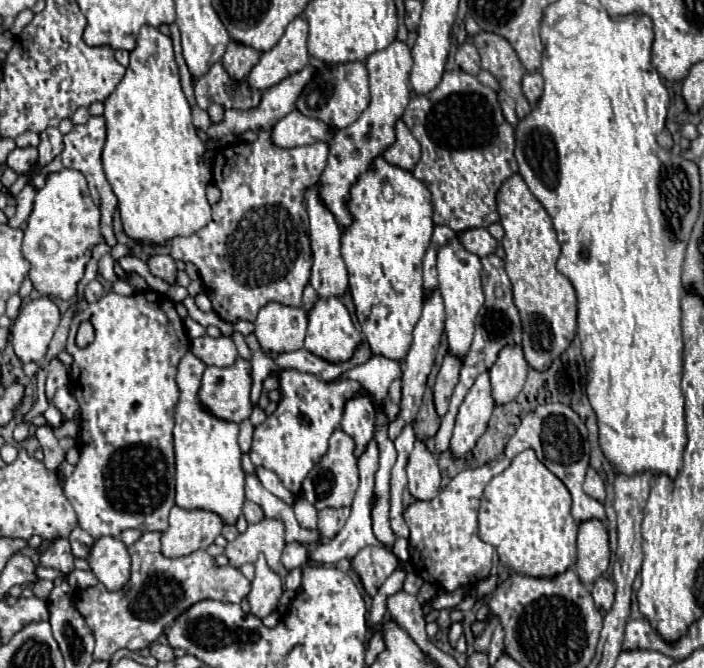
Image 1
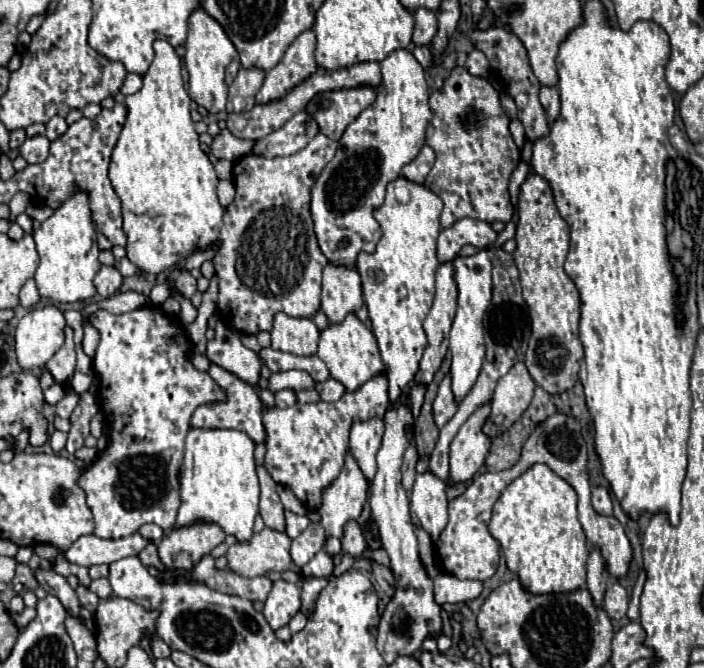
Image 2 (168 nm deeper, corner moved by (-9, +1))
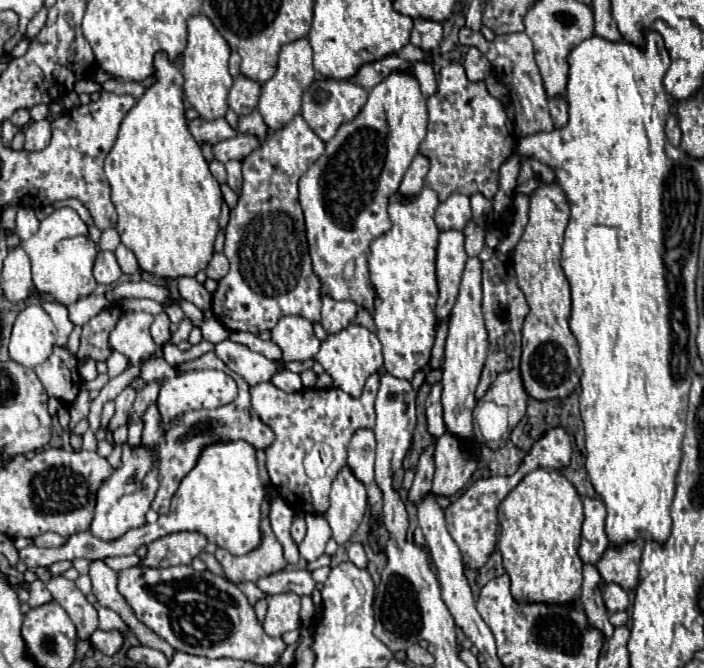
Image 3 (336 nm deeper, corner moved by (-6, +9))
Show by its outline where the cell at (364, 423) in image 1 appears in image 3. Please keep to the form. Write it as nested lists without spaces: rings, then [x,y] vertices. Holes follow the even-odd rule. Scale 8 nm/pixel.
[[[359,429],[351,437],[349,443],[349,459],[347,465],[351,467],[353,475],[363,483],[369,485],[373,481],[373,461],[375,461],[375,435],[371,429]]]

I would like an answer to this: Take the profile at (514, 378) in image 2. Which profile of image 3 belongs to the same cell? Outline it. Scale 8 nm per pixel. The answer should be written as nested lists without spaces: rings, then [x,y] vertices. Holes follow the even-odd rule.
[[[519,369],[499,373],[483,399],[493,401],[495,405],[505,405],[509,409],[509,429],[513,429],[525,415],[525,405],[529,399]]]

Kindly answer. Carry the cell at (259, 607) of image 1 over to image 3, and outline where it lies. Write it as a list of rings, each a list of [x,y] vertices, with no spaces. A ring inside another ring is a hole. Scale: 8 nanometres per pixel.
[[[279,593],[267,597],[269,609],[263,621],[263,629],[269,637],[281,637],[285,631],[299,627],[299,595]]]

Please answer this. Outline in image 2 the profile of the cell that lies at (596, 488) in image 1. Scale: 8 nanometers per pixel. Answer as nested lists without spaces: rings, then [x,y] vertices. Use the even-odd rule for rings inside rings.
[[[604,487],[592,489],[592,507],[598,515],[612,515],[612,501]]]

